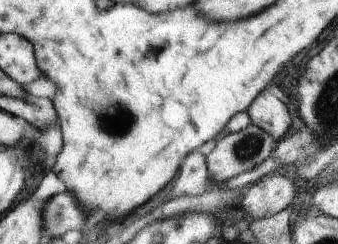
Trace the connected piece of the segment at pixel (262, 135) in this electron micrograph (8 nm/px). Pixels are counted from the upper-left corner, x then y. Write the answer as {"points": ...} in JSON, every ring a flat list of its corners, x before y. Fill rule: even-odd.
{"points":[[251,124,244,130,239,130,239,132,221,134,216,143,215,148,205,157,205,166,207,174,209,174,209,180,215,186,258,166,267,156,270,156,275,146,275,140,271,139,269,134,255,128]]}

